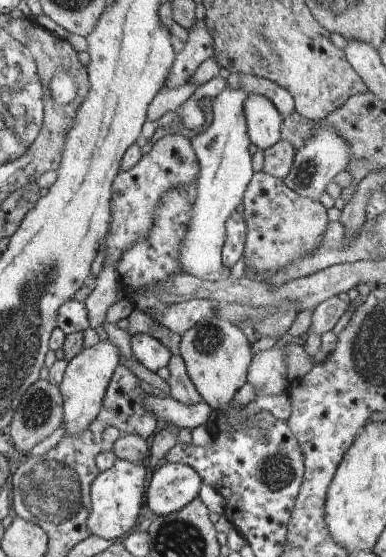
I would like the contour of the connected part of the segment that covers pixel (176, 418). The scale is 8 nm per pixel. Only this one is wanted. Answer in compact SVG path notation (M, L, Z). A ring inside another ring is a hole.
M144 394L145 407L156 416L157 421L174 424L178 428L210 424L213 418L213 409L206 402L184 405L172 396L158 397Z

